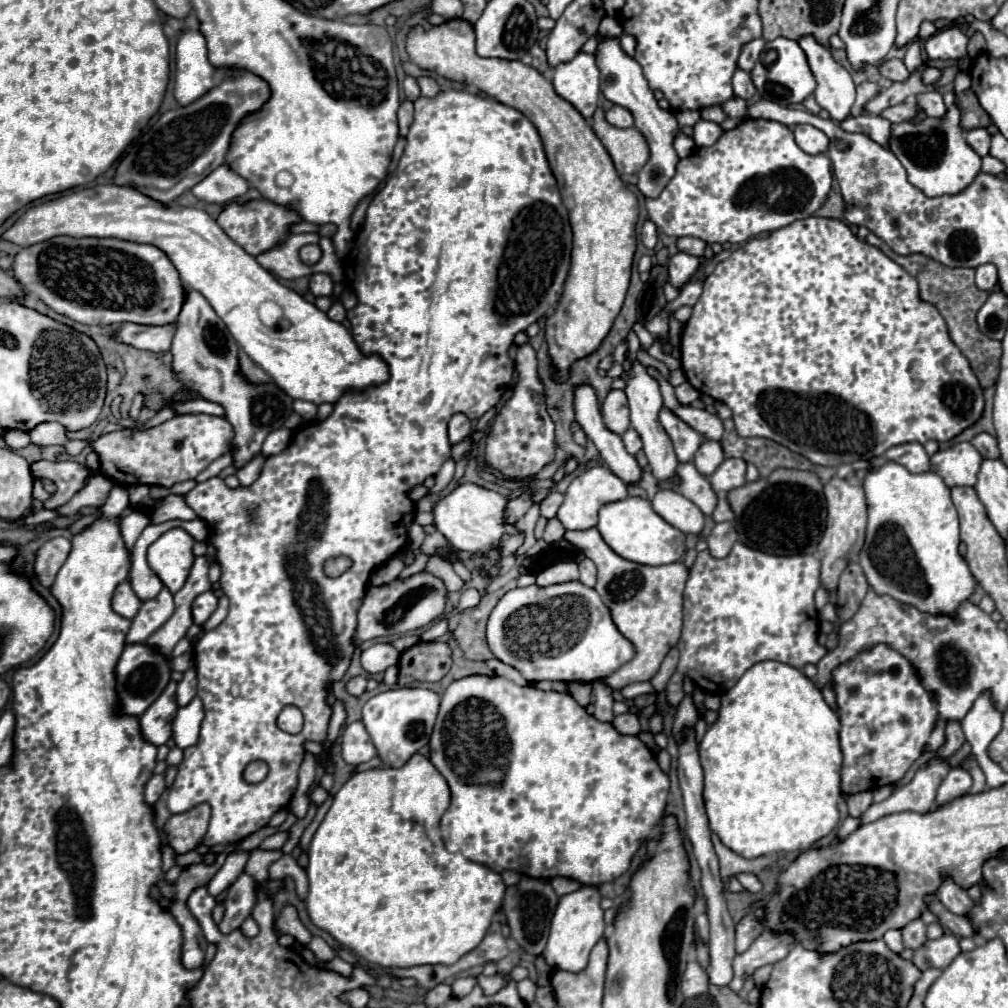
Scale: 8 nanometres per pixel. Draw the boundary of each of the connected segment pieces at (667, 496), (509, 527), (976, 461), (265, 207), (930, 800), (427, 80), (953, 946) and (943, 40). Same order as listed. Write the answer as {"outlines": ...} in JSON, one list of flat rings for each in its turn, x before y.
{"outlines":[[[660,489,652,499,652,507,664,521,686,535,698,535,704,529,704,513,676,491]],[[460,483,450,495,446,495,440,503,436,503,434,525,450,541,454,549,482,553,488,547,502,541,504,537,520,533,516,523,508,523,504,519,506,505,508,505,508,497,502,493,478,487,474,483]],[[958,443,950,449,938,451,932,457,932,473,942,477,942,481,952,487,974,487,982,457,972,447,972,443]],[[252,199,248,203,232,201,232,203,224,205,224,209,220,211,220,215,216,219,216,223,224,229,224,233,252,257,258,257,260,253,266,253,268,249,284,243,292,233,292,225,296,225,300,221,302,221,302,217,298,215,298,211,294,211,288,205,278,205,270,199]],[[932,759,930,765,926,767,926,771,916,771,914,779,908,785,896,789,882,803,870,805,866,809,866,813,862,815,862,823,870,823,884,815,900,813,900,811,918,811,918,813,930,811,934,805,934,799,936,799,936,789,942,783,942,779,946,777,948,769,950,767,946,761]],[[420,77,418,85,420,85,424,97,436,97,440,93,440,87,438,87,438,83,432,77]],[[944,933,940,939,926,941,918,951,914,951,912,961,920,971,926,971,930,967,946,969,958,953,960,953,958,937,952,933]],[[958,27,942,29,924,41,926,59,930,61,958,61,966,55,968,37]]]}

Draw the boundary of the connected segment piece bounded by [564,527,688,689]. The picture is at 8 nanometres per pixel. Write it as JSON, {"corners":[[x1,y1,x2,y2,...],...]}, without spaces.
{"corners":[[596,527,586,531,566,531,564,539,580,549,588,559,598,567,596,593,602,597,604,605,610,611,610,617,618,631,634,645,636,655,632,661,604,677,602,681,612,689,624,689,636,681,650,681,658,671,664,655,678,643,682,631,682,593,684,583,688,579,688,571,684,563,676,561,670,565,648,567,640,563,632,563,616,555,602,539]]}

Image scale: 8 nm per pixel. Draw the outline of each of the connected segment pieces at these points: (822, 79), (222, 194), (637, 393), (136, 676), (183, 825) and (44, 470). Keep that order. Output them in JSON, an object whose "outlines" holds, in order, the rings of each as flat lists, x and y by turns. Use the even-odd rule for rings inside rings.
{"outlines":[[[802,35,798,45,804,49,818,83,814,91,818,105,826,109,834,121,846,119,856,101,856,85,851,74,834,61,830,49,818,43,814,35]],[[220,165,204,181,194,185,192,193,200,201,206,201,206,203,228,203,228,201,244,195,248,187,250,185,246,183,246,179,242,179,240,175,230,171,226,165]],[[634,359,632,361,632,367,628,371,622,373,622,379,626,383,624,387,624,393,628,397,628,403,630,403,630,421,632,421,632,429,638,431,642,443,644,443,644,453,646,453,646,459,652,467,652,473,658,481,664,481,664,479,670,479,674,477,674,471,678,467,678,459,674,455,674,449,672,449,672,443,670,443,670,437,666,435,666,431,662,429,660,421,658,421,658,415,660,415,660,409,662,409,662,393,660,393,660,383,648,373,648,369,638,361]],[[134,643,126,645,120,661,116,665,116,693,118,693,118,713,120,715,130,715,130,717,140,717,162,693,166,683,170,681,170,663,156,653,154,649]],[[206,803,194,807,186,813,172,815,164,825,164,833,166,833,170,847,178,855,194,849,202,841,206,829,208,829,208,821,210,821,210,807]],[[38,461,32,465,32,475,34,477,48,477,56,483,56,493,50,501,44,501,44,507,48,509,56,509,56,507,62,507,66,505,82,487,84,487,84,481,86,477,94,477,98,475,98,471,82,465,82,463,76,463,76,461,56,461,56,463,50,463,50,461]]]}

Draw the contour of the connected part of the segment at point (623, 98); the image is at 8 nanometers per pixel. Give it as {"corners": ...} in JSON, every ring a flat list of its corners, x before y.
{"corners":[[602,37,602,43,596,53,596,61,598,61,598,69,600,69,600,89,602,89,604,97,616,105,626,107,634,115,634,125,644,135,644,139,650,147,650,159,638,173,638,189,646,199,656,199,664,191,664,187,670,183,670,179,674,177,676,165,680,161,680,157,674,151,674,139,680,131,676,115,674,115,674,111,664,111,658,107,658,101,654,97,648,81,642,75,642,67,638,67,638,63,620,49,618,39]]}

